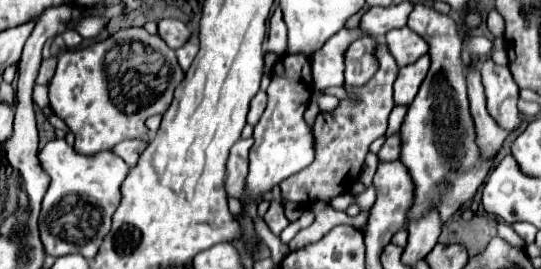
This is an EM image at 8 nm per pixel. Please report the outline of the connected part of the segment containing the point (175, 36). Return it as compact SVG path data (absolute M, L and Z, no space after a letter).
M161 19L157 27L159 27L159 35L167 41L171 49L179 49L189 39L189 29L185 27L185 23L177 19Z

